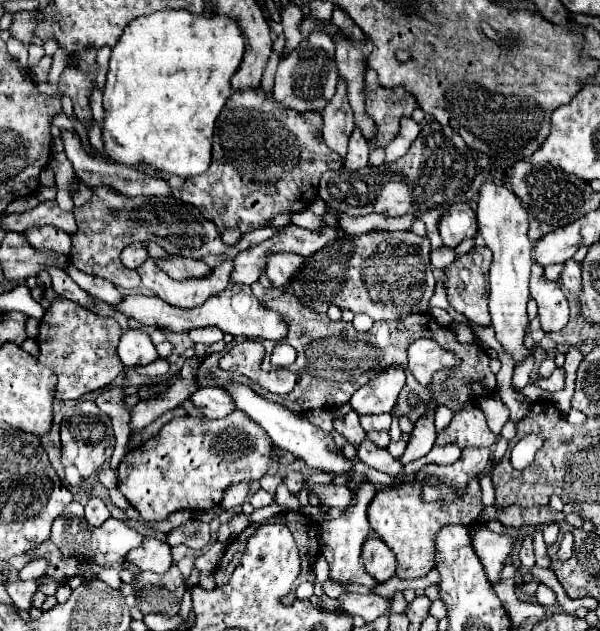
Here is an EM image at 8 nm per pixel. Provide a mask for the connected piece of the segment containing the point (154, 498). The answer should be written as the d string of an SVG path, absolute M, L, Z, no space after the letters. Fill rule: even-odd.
M240 410L228 414L228 418L216 420L182 416L168 422L154 438L150 438L148 442L130 450L124 456L124 460L118 466L118 488L146 522L162 522L178 510L208 510L220 506L224 492L230 486L240 482L256 482L268 472L268 466L274 458L272 452L274 444L268 438L266 430L260 424L252 422L252 418L248 418L248 414L242 414ZM158 458L162 458L160 462L166 462L166 466L162 466L160 470Z

